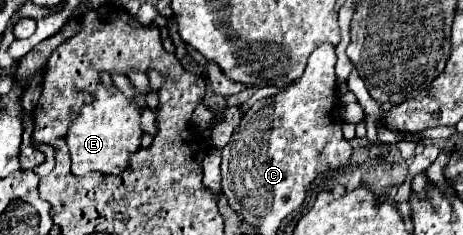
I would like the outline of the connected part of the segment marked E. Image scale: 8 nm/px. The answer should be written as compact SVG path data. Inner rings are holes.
M103 82L91 92L91 102L81 108L79 116L71 122L65 136L71 154L71 174L85 176L87 172L101 172L107 176L117 176L127 170L131 154L141 148L141 112L147 108L147 92L135 90L135 96L125 96L115 86L107 88Z

